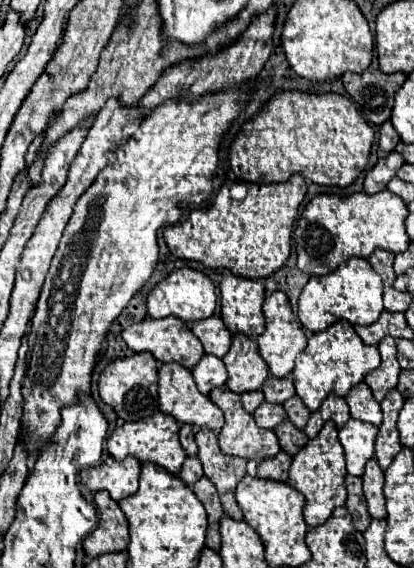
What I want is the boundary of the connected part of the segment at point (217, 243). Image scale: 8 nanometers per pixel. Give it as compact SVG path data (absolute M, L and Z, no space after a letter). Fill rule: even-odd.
M292 174L290 180L280 184L252 182L245 185L240 181L231 187L224 184L210 208L196 208L188 214L186 220L174 226L166 226L164 240L170 252L178 258L196 260L208 268L228 268L230 272L244 278L266 278L290 256L292 226L298 218L298 208L304 196L306 182L300 174ZM230 194L235 200L230 198Z

